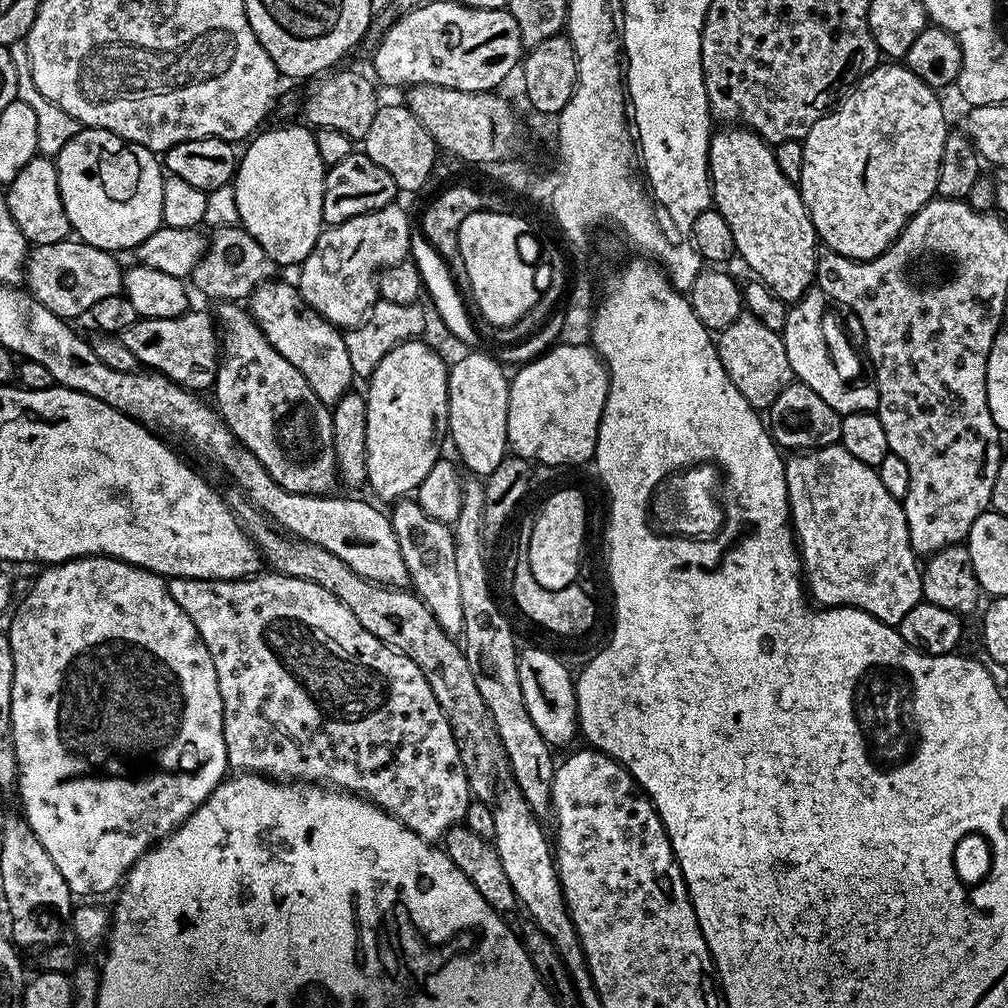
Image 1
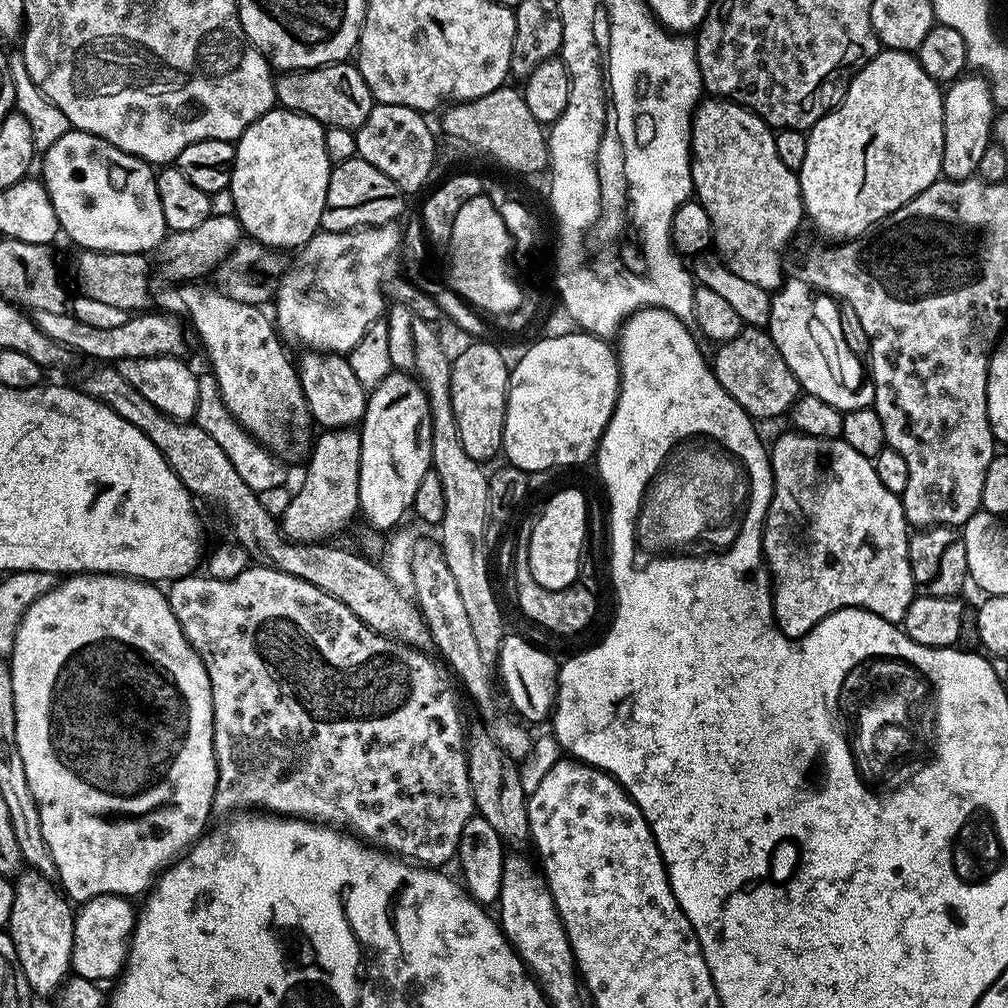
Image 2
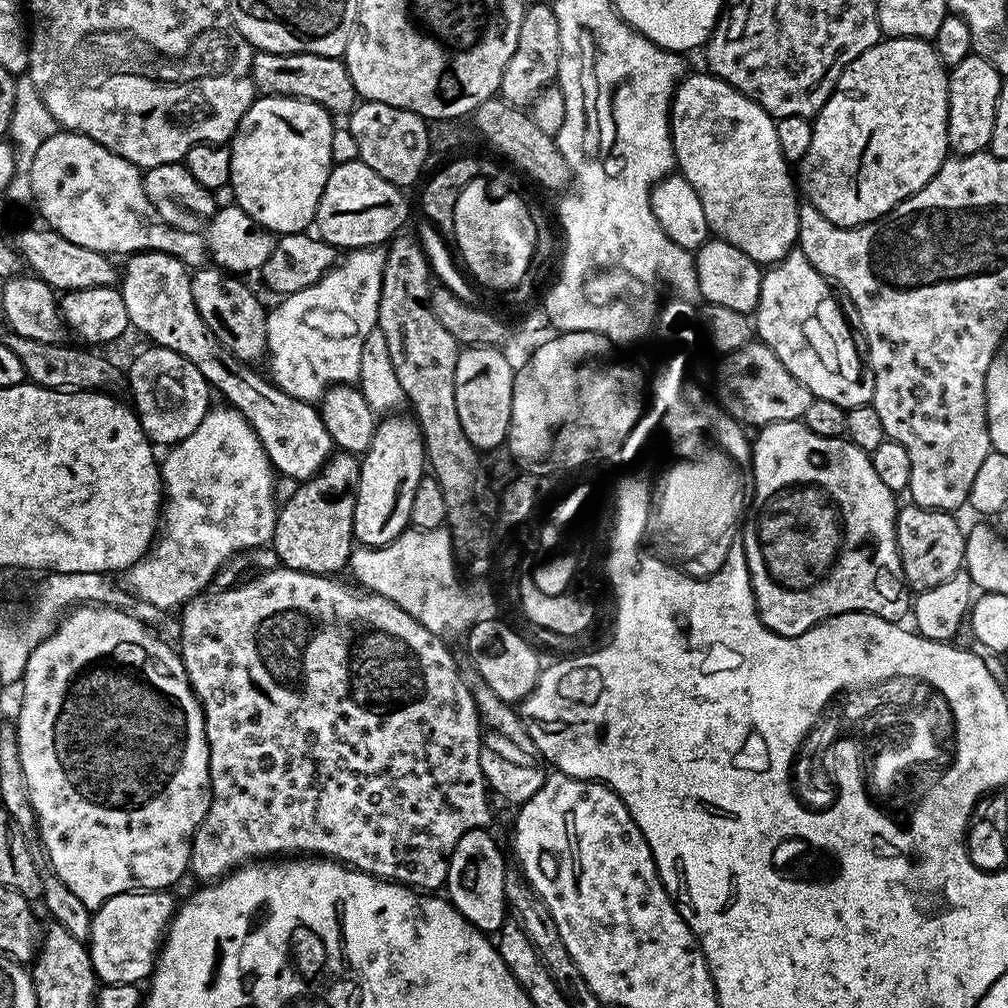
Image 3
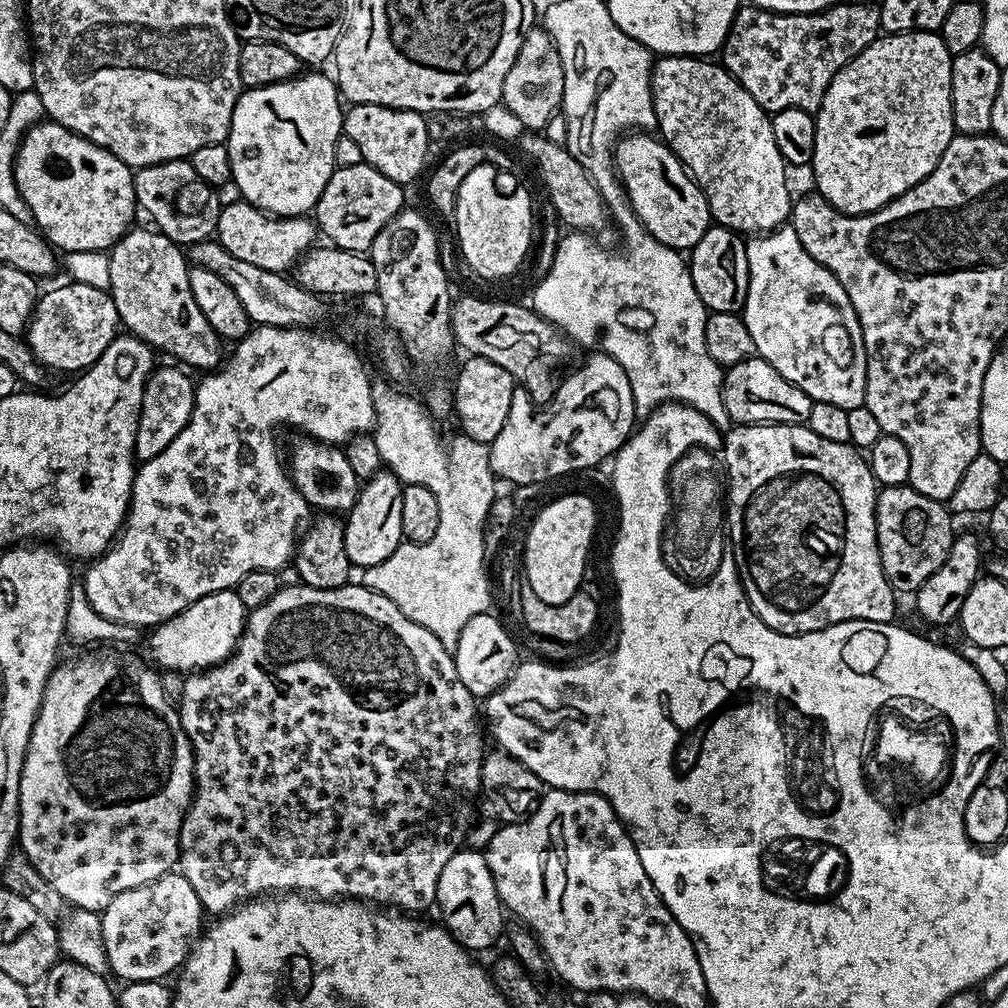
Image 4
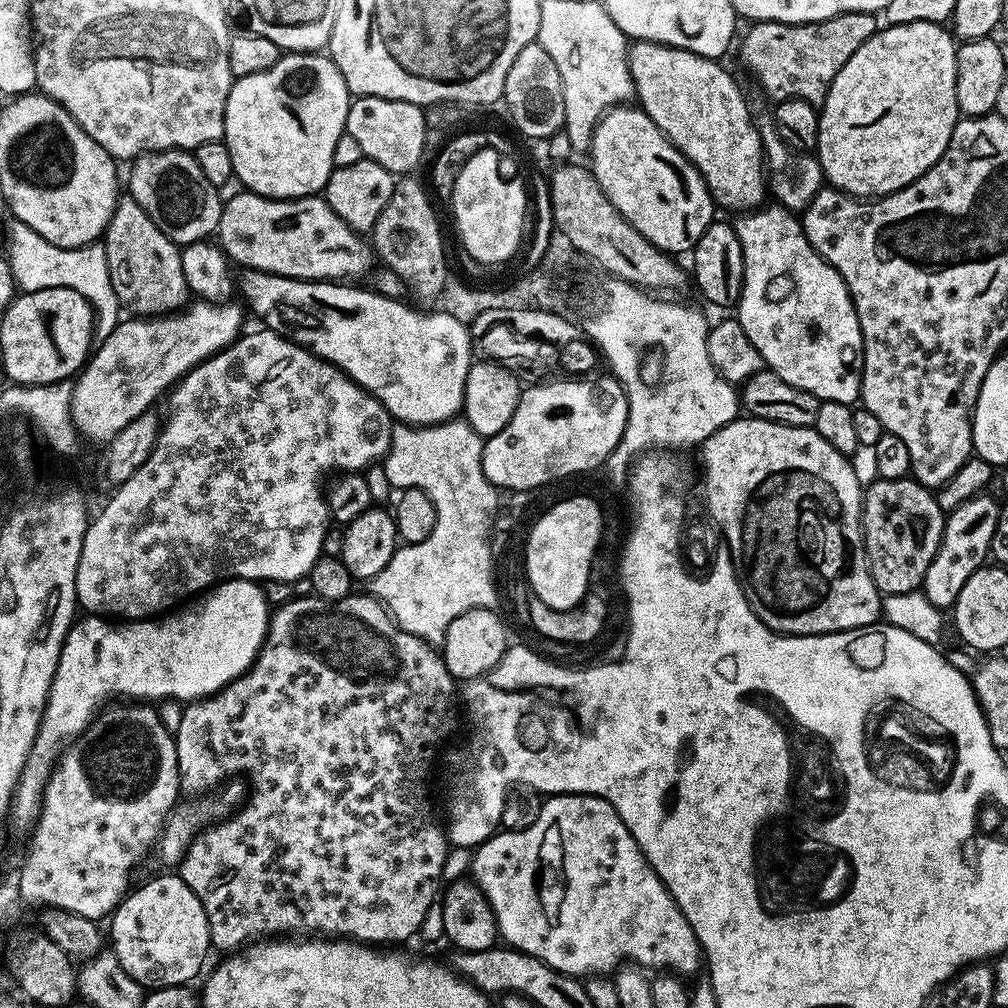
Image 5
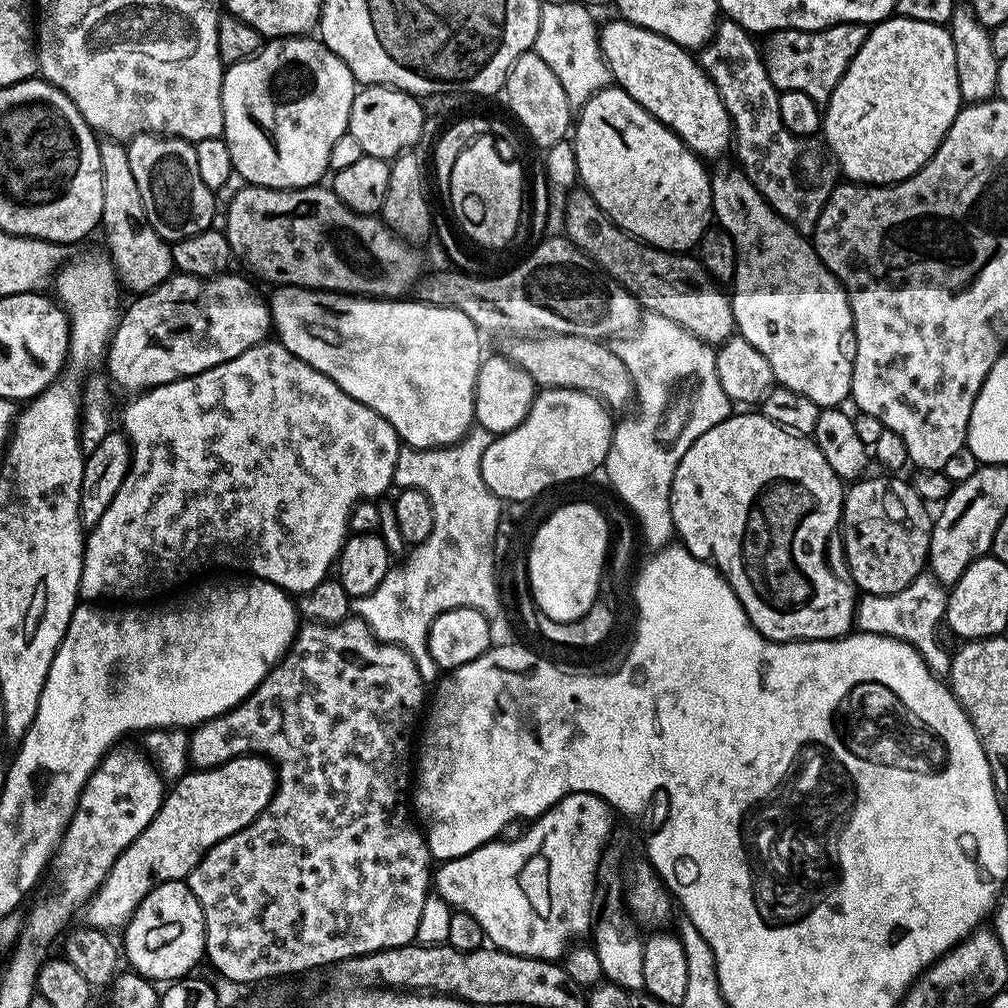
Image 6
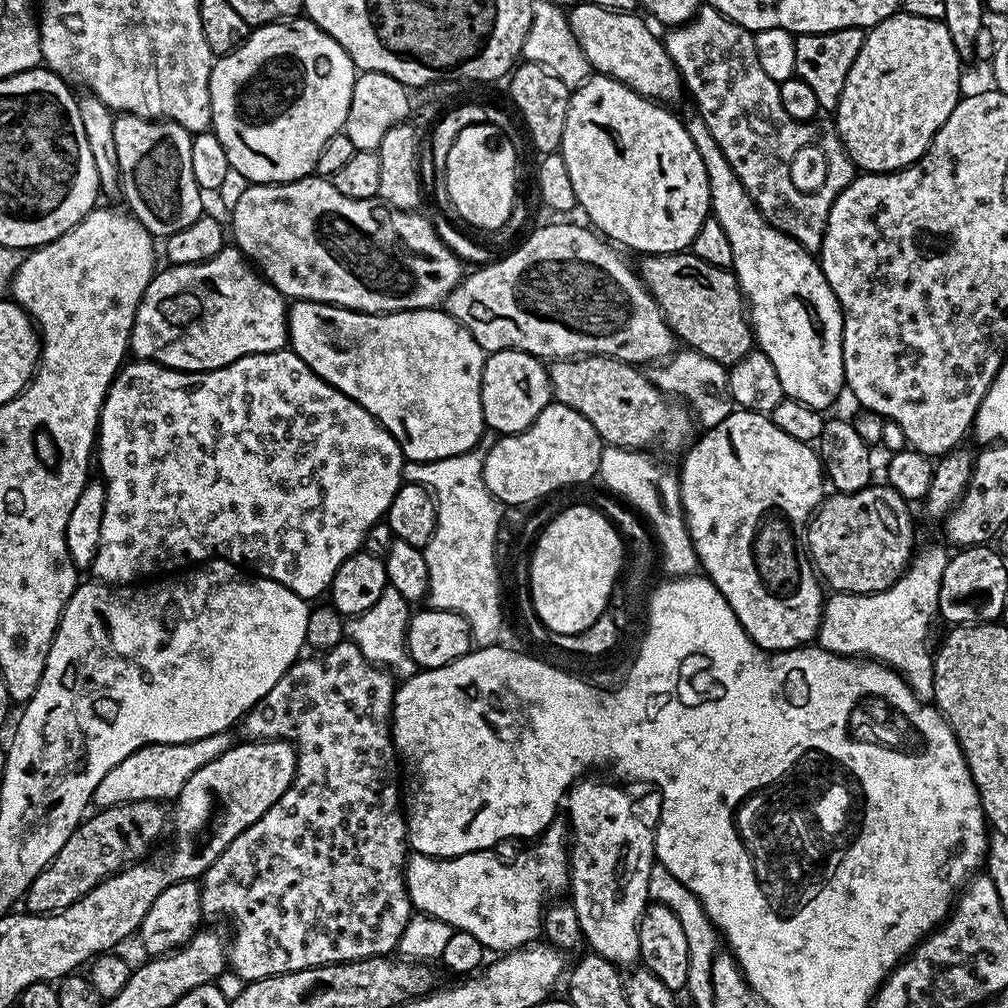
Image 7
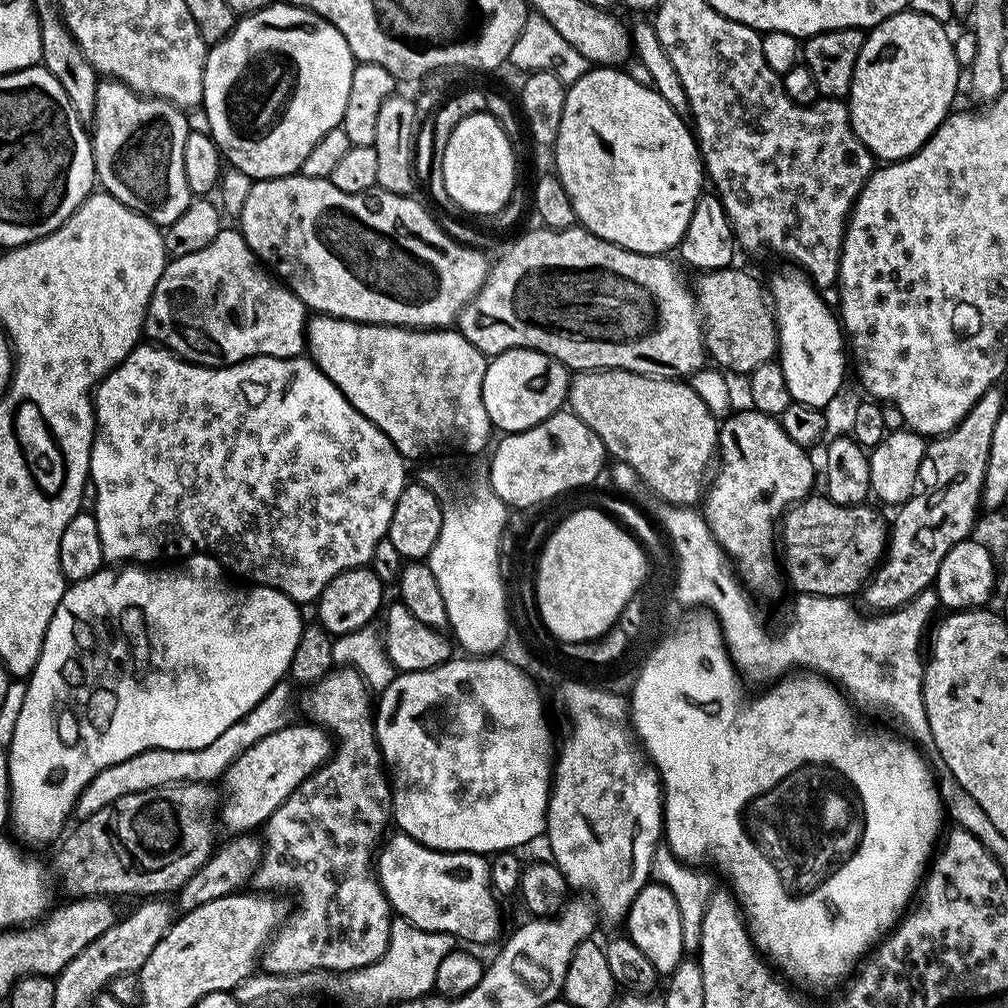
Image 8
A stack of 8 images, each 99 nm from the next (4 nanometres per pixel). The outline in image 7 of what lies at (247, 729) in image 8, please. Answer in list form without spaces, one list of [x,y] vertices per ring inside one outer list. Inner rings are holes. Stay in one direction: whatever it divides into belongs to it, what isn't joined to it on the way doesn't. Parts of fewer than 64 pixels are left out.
[[[219,732],[206,738],[198,738],[181,744],[144,744],[134,754],[122,758],[92,795],[92,804],[97,809],[112,808],[116,804],[131,804],[134,800],[158,800],[161,802],[175,801],[176,796],[190,782],[190,774],[202,770],[206,762],[214,762],[228,748],[231,748],[234,740],[228,732]]]

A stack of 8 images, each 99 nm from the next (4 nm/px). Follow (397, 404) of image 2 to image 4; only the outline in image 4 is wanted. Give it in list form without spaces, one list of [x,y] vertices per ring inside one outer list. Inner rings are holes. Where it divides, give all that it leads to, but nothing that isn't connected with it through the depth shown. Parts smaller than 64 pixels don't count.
[[[380,470],[376,475],[363,481],[360,497],[356,499],[344,520],[346,554],[357,569],[373,568],[386,562],[386,558],[390,558],[390,554],[394,554],[394,550],[398,550],[398,546],[404,540],[402,534],[403,489],[404,485],[400,483],[399,477],[389,470]]]

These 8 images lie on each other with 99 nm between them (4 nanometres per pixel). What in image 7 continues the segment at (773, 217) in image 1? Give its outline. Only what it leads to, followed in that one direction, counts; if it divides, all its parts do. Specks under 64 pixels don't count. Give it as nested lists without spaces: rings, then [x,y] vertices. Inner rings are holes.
[[[595,2],[576,4],[572,9],[569,7],[566,15],[570,30],[580,43],[582,54],[587,58],[589,69],[593,73],[614,78],[640,96],[647,96],[657,102],[676,100],[680,92],[682,96],[680,72],[668,57],[663,39],[659,35],[656,37],[644,25],[643,15],[602,10],[602,6]]]

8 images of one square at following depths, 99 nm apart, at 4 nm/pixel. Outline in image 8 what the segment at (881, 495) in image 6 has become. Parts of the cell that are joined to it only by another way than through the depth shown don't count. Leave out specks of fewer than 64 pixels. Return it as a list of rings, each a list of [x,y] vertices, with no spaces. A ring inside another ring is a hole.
[[[809,495],[789,507],[778,536],[782,541],[782,568],[786,580],[800,594],[851,597],[868,583],[888,547],[889,521],[862,504],[836,504],[827,495]]]

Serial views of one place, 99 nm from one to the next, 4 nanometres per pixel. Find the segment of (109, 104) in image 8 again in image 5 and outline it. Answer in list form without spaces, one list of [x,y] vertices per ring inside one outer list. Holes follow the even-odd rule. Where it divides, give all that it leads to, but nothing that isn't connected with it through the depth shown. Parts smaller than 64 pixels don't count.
[[[171,148],[165,152],[145,152],[143,156],[137,156],[131,161],[132,173],[128,176],[127,191],[150,214],[152,221],[177,246],[193,244],[199,240],[207,240],[220,227],[220,210],[222,201],[218,189],[206,179],[206,174],[202,174],[202,169],[198,167],[195,155],[191,151]]]

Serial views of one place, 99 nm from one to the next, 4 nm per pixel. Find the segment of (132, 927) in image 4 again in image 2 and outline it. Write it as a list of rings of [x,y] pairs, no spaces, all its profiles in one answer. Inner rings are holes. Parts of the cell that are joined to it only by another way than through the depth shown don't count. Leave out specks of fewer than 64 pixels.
[[[100,895],[85,901],[75,913],[75,938],[71,952],[73,975],[105,982],[115,979],[127,963],[136,912],[127,897]]]

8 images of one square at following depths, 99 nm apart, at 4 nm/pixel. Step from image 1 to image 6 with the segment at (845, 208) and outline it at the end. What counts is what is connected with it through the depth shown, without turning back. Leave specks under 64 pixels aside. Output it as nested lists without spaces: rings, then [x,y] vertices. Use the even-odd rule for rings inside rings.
[[[896,14],[887,20],[881,20],[879,24],[869,31],[862,50],[858,50],[858,54],[850,62],[846,74],[842,74],[838,86],[832,91],[832,97],[826,101],[826,107],[822,112],[822,139],[827,144],[828,151],[836,159],[839,171],[843,175],[845,172],[848,175],[845,177],[849,181],[858,184],[898,184],[901,180],[910,178],[922,166],[926,166],[926,162],[930,162],[930,158],[936,153],[938,146],[942,146],[942,142],[946,138],[946,134],[961,107],[962,101],[958,90],[958,70],[954,62],[954,42],[952,41],[951,31],[943,24],[918,22]]]

